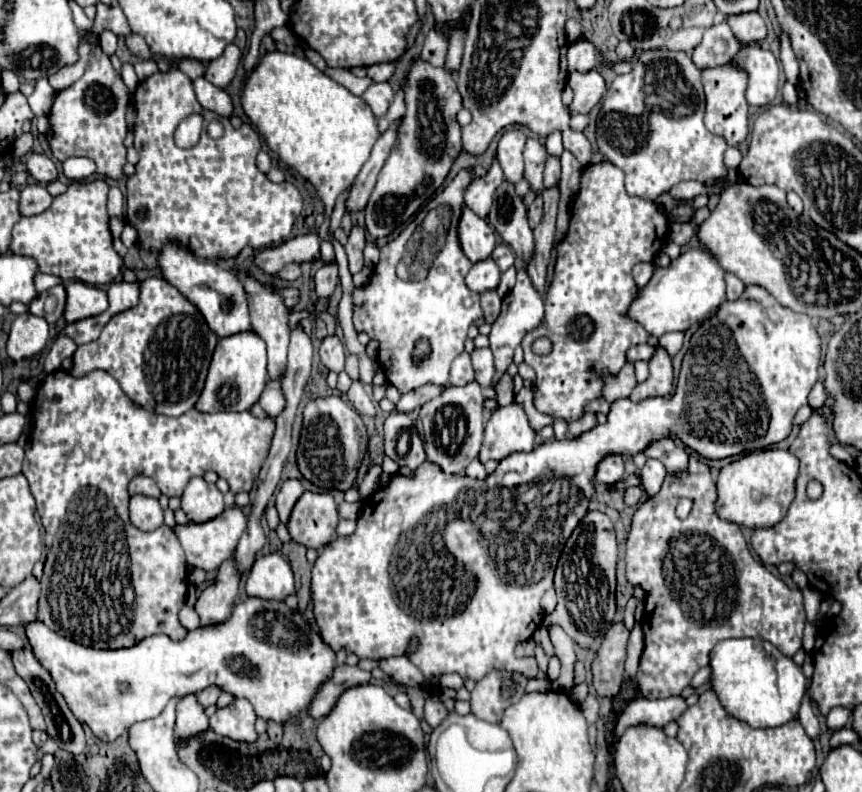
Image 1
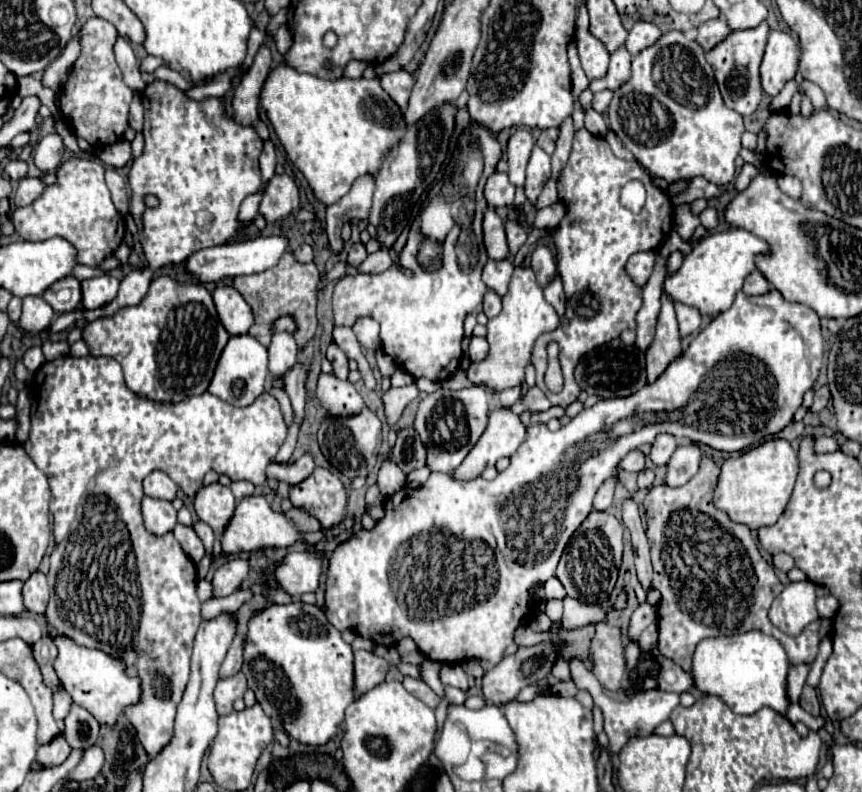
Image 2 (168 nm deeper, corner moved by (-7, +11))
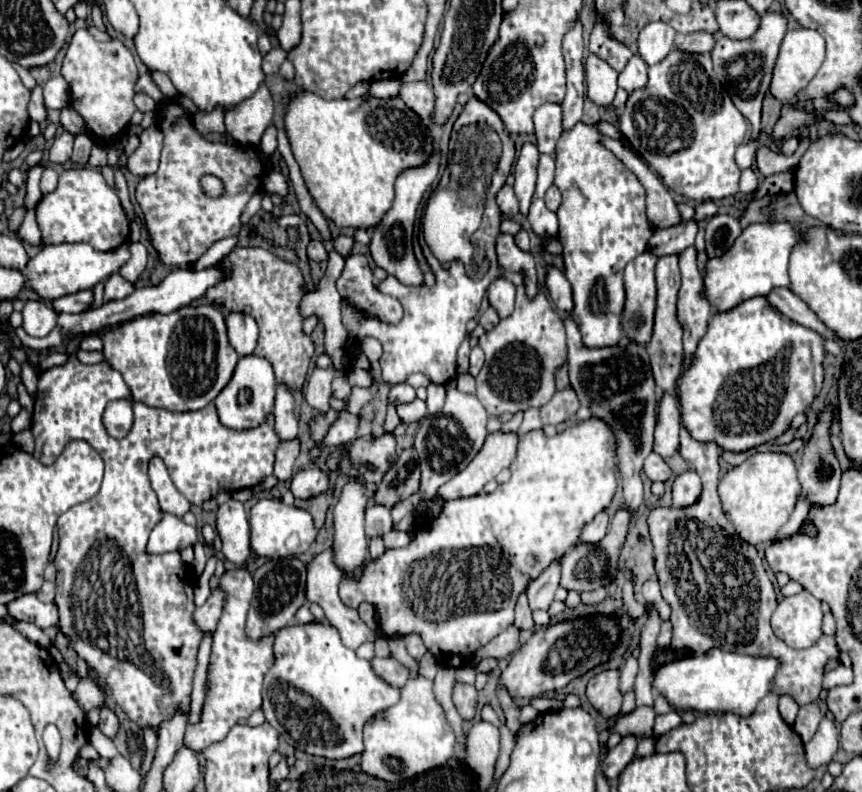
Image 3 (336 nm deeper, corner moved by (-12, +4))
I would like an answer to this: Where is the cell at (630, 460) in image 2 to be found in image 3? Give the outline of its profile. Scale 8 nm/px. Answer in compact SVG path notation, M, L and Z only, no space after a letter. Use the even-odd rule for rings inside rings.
M650 453L646 463L644 463L644 473L652 479L652 481L668 481L672 477L672 469L668 467L668 463L658 455L658 453Z

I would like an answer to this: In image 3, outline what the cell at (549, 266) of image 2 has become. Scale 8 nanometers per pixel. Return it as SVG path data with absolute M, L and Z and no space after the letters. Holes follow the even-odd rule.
M552 267L552 269L548 271L546 285L548 285L550 297L552 297L552 301L556 303L558 311L572 313L572 309L574 309L572 287L570 287L570 281L566 279L566 275L564 275L560 269L554 269L554 267Z

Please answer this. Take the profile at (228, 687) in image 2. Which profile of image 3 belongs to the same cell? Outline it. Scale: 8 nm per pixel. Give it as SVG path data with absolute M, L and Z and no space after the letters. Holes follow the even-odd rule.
M238 567L224 571L218 589L226 593L226 601L212 637L202 721L196 725L188 725L184 733L184 745L194 751L204 751L208 745L222 741L240 719L248 719L256 709L262 707L262 679L274 663L274 633L256 641L246 635L246 613L254 589L248 569Z

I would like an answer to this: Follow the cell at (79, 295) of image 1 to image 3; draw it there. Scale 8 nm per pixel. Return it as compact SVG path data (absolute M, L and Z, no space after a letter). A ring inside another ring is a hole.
M120 273L110 275L110 279L104 285L104 301L112 301L112 299L124 299L134 291L134 285L130 281L126 281L124 277L120 277Z

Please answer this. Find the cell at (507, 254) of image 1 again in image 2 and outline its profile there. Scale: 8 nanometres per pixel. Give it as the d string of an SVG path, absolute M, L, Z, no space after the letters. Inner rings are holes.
M507 222L507 244L509 244L509 258L517 254L517 250L527 240L527 230L519 222Z

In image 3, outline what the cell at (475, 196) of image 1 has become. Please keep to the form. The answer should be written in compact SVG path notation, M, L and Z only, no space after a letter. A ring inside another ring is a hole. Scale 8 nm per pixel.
M504 185L496 197L498 201L498 207L500 211L506 215L506 217L514 217L518 215L518 199L514 193L514 189L510 185Z

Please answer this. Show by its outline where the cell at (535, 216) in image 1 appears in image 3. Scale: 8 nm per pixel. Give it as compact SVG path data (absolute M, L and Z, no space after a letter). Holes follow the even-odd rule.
M552 185L552 187L548 189L548 193L544 195L544 203L546 203L546 207L548 207L550 211L556 211L556 209L560 207L560 191L558 191L556 185Z

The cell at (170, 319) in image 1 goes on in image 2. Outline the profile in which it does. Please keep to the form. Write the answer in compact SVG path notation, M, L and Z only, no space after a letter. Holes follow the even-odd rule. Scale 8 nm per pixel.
M157 276L151 282L147 296L135 308L119 310L109 322L107 318L89 322L83 328L83 340L91 356L109 356L123 366L125 384L135 394L155 402L181 402L189 396L203 394L213 378L215 364L225 348L229 334L223 328L209 290L203 284L179 282L171 276Z

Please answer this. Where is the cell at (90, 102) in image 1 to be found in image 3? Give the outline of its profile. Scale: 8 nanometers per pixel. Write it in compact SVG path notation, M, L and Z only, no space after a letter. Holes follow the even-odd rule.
M86 29L74 31L62 61L62 77L70 85L70 107L84 117L86 131L96 143L110 143L128 129L130 117L136 111L134 85L138 71L132 53L120 39L100 43Z

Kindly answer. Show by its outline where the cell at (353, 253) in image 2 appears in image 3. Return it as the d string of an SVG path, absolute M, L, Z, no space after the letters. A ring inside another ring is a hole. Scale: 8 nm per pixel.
M350 255L336 281L336 287L352 307L360 313L378 317L384 323L396 323L402 317L402 305L394 297L382 295L374 285L374 275L364 255Z

